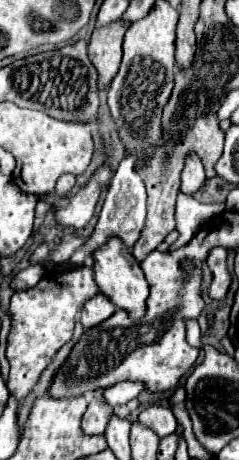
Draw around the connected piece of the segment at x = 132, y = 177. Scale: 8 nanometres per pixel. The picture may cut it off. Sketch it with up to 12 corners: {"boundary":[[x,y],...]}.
{"boundary":[[126,156],[98,224],[72,256],[80,266],[110,236],[132,248],[146,218],[146,188]]}

